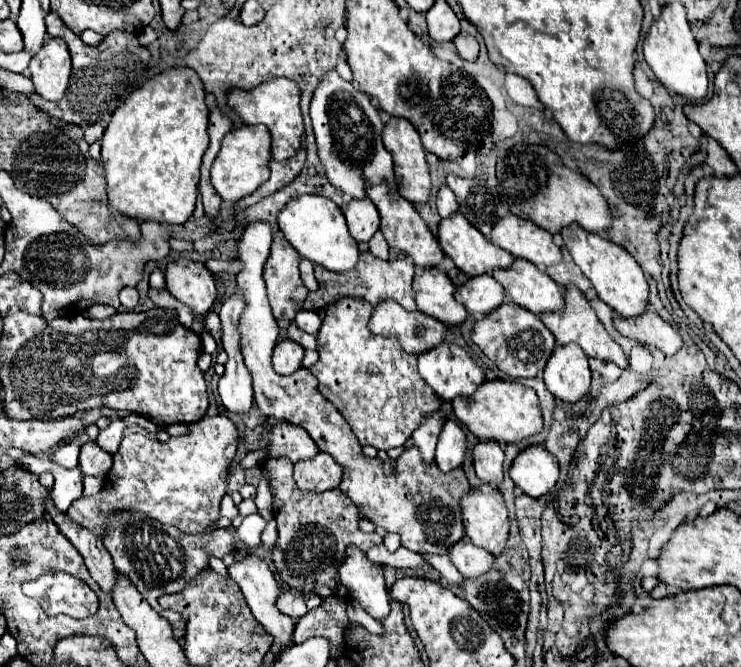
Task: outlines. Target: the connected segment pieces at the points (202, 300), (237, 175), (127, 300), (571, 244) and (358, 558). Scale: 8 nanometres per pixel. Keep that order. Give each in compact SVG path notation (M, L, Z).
M178 258L166 266L166 290L186 306L194 318L202 318L216 300L216 284L202 262Z
M238 126L224 136L220 154L216 156L212 166L212 184L216 192L222 196L222 200L238 202L268 180L270 176L268 162L272 158L270 148L272 148L272 138L268 128L264 126Z
M122 288L120 290L120 302L126 310L132 310L136 304L138 304L138 298L136 298L136 288Z
M568 224L568 228L564 228L564 232L562 232L562 238L564 238L564 246L568 248L574 262L580 266L580 270L592 282L598 296L610 308L614 308L624 318L638 316L640 312L646 310L646 306L648 306L648 282L642 274L640 264L620 244L606 240L594 232L584 232L578 224Z
M348 546L344 562L338 568L340 582L372 618L382 620L390 612L390 596L384 584L380 564L370 564L366 552Z

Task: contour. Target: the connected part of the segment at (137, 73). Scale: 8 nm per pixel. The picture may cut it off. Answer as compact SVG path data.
M52 12L46 16L46 32L54 38L66 38L68 46L70 46L70 56L72 56L72 76L66 88L66 94L62 100L58 102L48 102L38 94L32 94L32 102L46 114L70 122L70 124L78 124L82 128L106 120L106 104L112 108L118 102L126 100L126 96L136 90L140 84L144 84L150 76L148 76L148 60L150 60L150 52L138 42L138 38L130 32L122 32L116 30L112 34L108 34L104 38L104 42L100 46L86 46L80 36L72 34L70 28L66 28L60 20L60 16L54 16Z

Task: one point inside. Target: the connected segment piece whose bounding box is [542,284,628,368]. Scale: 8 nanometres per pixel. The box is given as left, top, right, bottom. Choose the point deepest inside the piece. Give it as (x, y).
(578, 323)

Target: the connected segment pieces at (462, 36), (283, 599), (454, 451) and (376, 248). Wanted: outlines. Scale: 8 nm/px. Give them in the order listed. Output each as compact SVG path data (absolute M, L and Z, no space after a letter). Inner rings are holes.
M460 32L456 38L454 38L454 44L458 48L458 54L464 58L464 60L470 60L474 62L478 58L478 40L466 32Z
M290 588L290 590L282 592L280 598L278 598L278 602L276 602L278 610L284 612L284 614L288 614L294 620L298 620L300 616L304 616L306 612L310 612L312 608L316 608L320 604L322 604L320 596L316 596L314 592L300 592L298 588L296 590Z
M448 420L442 428L438 446L436 446L436 462L442 472L450 472L452 468L462 466L464 462L464 452L466 452L466 436L462 428Z
M380 230L372 236L372 240L370 240L368 244L370 244L370 252L372 252L376 258L388 260L388 244L386 244L386 240L384 240L384 236L382 236Z

